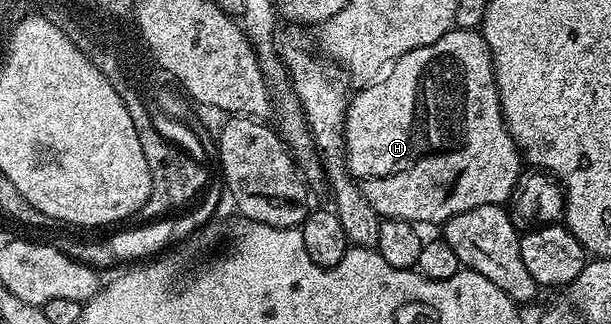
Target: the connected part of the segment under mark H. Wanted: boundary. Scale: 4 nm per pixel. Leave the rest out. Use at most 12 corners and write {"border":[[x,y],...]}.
{"border":[[479,29],[357,89],[344,163],[381,219],[507,203],[522,155]]}

